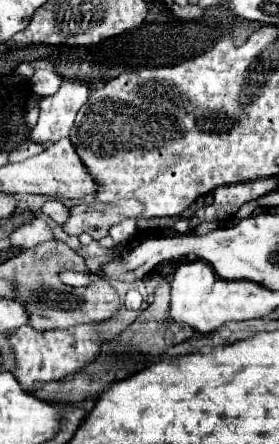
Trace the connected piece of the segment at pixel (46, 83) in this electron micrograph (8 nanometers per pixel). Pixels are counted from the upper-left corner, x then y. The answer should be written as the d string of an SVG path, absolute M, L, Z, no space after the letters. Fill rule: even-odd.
M35 69L33 79L31 79L31 89L33 89L33 93L37 93L37 95L41 95L41 97L47 97L47 95L57 93L59 85L61 85L61 77L59 77L55 71Z

